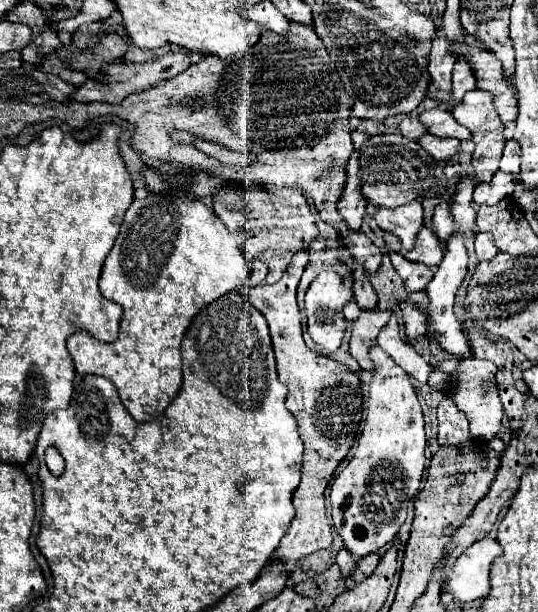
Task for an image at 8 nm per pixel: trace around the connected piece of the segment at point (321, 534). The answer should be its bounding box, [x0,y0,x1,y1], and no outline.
[249,252,363,564]

